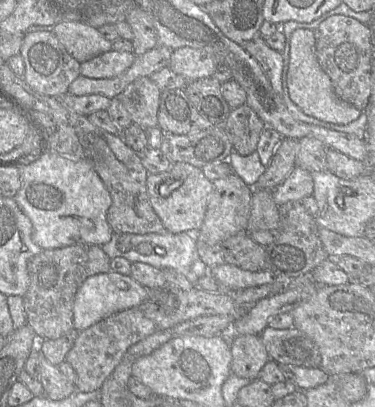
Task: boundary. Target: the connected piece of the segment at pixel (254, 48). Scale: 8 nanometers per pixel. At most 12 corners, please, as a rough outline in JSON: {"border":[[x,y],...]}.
{"border":[[261,34],[243,47],[282,96],[282,53]]}

